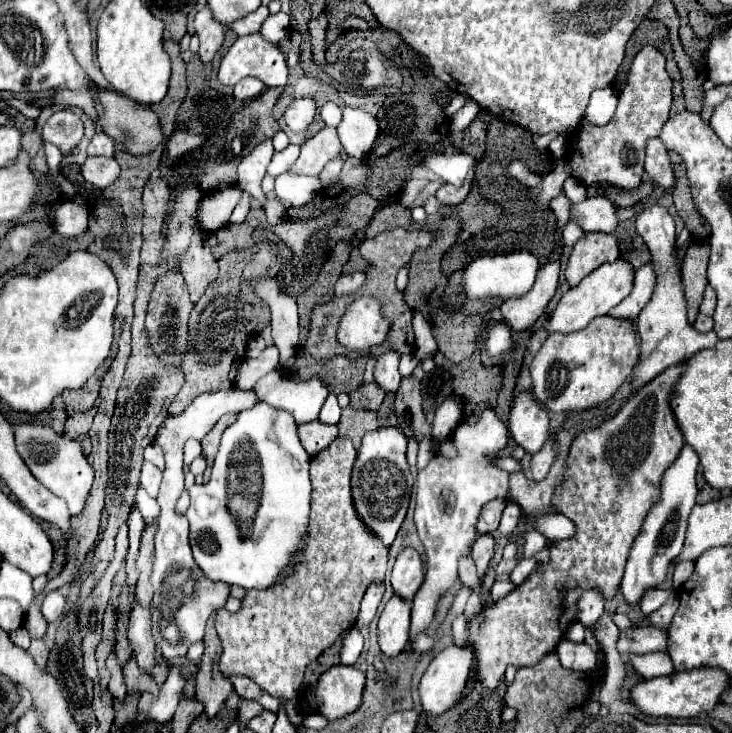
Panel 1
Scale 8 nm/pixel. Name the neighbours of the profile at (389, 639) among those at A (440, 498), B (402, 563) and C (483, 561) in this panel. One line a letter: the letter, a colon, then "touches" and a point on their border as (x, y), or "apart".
A: touches (410, 621)
B: touches (402, 598)
C: apart

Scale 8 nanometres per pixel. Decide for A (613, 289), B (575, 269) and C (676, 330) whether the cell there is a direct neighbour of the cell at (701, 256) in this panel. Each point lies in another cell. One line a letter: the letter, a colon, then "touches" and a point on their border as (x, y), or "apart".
A: apart
B: apart
C: touches (685, 298)

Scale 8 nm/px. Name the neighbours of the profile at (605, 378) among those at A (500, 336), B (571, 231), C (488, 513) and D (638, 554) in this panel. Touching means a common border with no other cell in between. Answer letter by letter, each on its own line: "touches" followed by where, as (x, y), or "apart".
A: apart
B: apart
C: apart
D: apart

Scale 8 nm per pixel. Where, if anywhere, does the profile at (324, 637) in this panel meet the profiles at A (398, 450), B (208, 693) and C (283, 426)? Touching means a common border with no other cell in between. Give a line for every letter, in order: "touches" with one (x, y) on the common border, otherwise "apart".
A: touches (354, 507)
B: touches (221, 647)
C: touches (305, 539)

